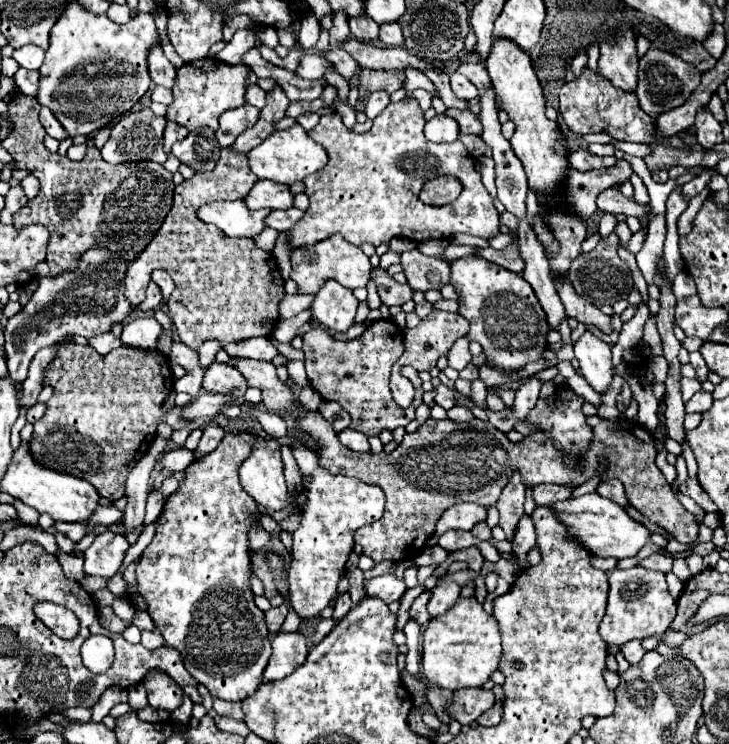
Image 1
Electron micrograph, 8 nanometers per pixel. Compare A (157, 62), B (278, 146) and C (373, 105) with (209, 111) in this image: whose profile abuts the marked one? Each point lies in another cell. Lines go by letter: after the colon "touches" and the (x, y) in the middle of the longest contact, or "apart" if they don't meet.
A: touches (176, 79)
B: apart
C: apart

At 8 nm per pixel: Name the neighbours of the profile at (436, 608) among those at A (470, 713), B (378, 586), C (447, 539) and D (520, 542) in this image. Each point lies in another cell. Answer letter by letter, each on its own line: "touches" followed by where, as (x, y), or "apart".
A: apart
B: apart
C: apart
D: apart

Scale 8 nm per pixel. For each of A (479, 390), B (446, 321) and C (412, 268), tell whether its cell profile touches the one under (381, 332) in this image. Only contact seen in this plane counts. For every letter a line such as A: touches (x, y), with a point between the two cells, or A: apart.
A: apart
B: touches (402, 352)
C: apart

